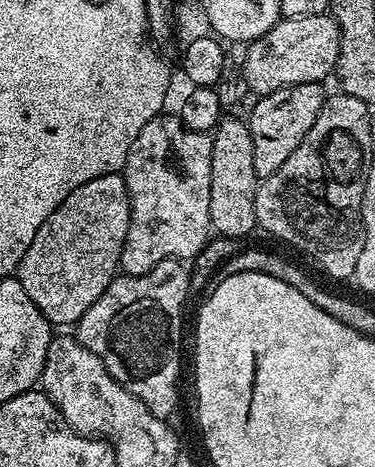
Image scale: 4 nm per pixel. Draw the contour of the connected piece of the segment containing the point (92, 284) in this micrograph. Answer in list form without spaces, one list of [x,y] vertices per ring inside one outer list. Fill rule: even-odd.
[[[122,172],[106,173],[97,179],[93,179],[89,183],[85,183],[81,187],[77,187],[69,196],[61,203],[61,207],[57,207],[57,211],[53,211],[53,215],[49,215],[49,219],[45,219],[45,223],[41,223],[41,231],[37,231],[37,235],[33,235],[33,243],[29,243],[29,251],[25,251],[25,259],[21,259],[17,270],[17,279],[25,287],[25,291],[29,295],[29,299],[33,299],[33,303],[37,303],[37,307],[52,326],[59,325],[74,326],[81,319],[81,315],[85,315],[85,311],[89,311],[89,307],[93,307],[93,303],[97,303],[97,299],[101,299],[101,295],[109,287],[109,283],[114,281],[120,272],[121,266],[119,260],[123,254],[123,244],[127,238],[129,225],[131,223],[131,196],[127,194],[127,184],[123,181]]]

